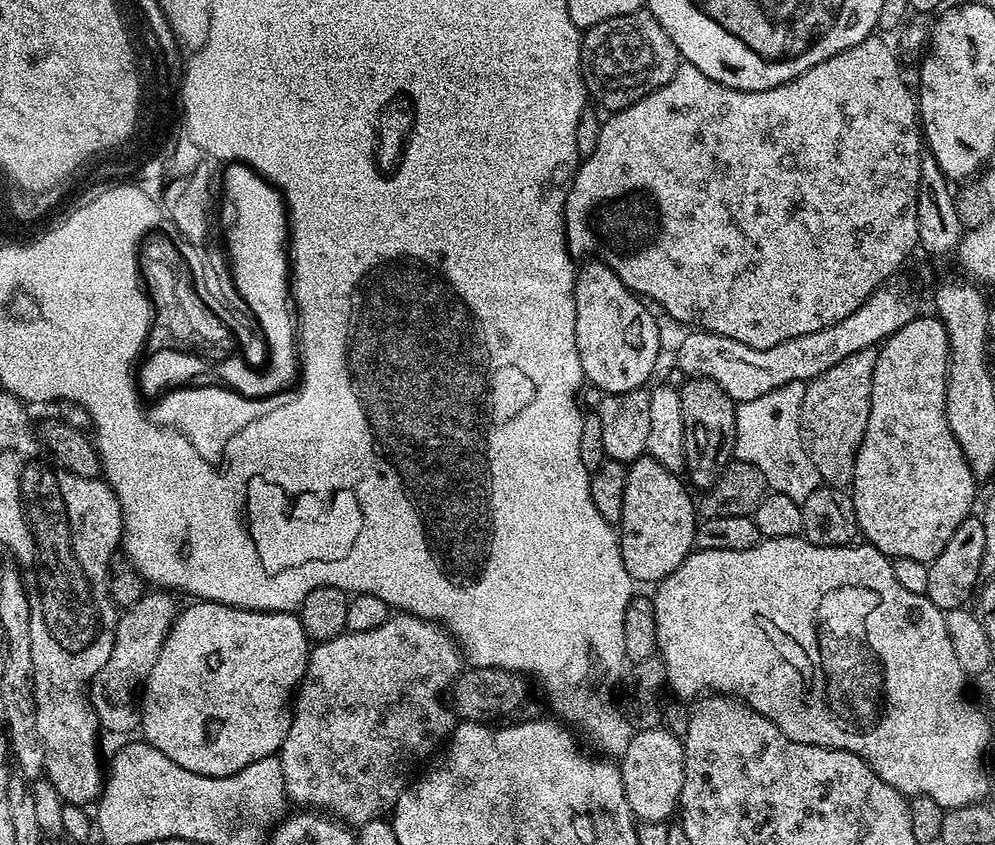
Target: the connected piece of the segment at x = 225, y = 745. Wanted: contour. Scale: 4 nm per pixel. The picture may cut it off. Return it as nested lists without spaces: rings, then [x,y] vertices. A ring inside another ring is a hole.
[[[213,600],[192,602],[188,609],[181,611],[164,633],[155,660],[152,661],[142,680],[142,699],[138,704],[138,728],[143,739],[187,771],[198,775],[222,777],[242,770],[256,759],[275,756],[279,753],[288,733],[288,721],[292,719],[294,693],[304,674],[304,665],[308,663],[310,641],[302,630],[299,615],[291,612],[255,612],[245,608],[235,608],[225,604],[216,604]]]

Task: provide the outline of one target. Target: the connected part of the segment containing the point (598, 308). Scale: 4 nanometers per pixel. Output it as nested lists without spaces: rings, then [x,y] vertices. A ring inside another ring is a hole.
[[[599,258],[589,259],[579,265],[572,292],[576,295],[576,345],[585,381],[604,394],[645,387],[660,356],[660,328],[655,318],[648,313],[649,305],[635,292],[631,292],[622,278],[618,278],[618,274],[614,274],[614,270],[610,270],[610,266],[606,266]]]

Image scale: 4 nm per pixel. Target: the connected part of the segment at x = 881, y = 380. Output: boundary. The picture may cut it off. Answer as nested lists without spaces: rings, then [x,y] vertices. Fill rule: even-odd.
[[[935,314],[917,315],[915,320],[906,322],[906,326],[898,329],[893,336],[879,345],[876,353],[876,365],[874,366],[874,378],[872,379],[872,393],[870,394],[870,418],[866,426],[866,434],[862,446],[858,450],[858,458],[854,466],[854,478],[850,485],[850,495],[856,507],[856,517],[860,523],[863,539],[873,548],[884,553],[889,558],[901,556],[904,560],[924,560],[931,562],[935,556],[942,554],[946,542],[950,542],[950,534],[958,530],[960,523],[973,511],[972,503],[976,500],[977,477],[973,476],[958,442],[948,425],[948,419],[944,413],[944,395],[948,385],[948,335],[944,329],[944,321]]]

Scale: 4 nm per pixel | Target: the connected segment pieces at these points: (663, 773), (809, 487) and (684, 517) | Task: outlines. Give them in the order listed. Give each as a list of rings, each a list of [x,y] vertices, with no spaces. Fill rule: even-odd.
[[[651,728],[641,732],[633,731],[623,745],[624,757],[618,760],[622,774],[622,786],[630,802],[630,810],[637,821],[659,824],[677,811],[684,781],[684,746],[681,737],[667,728]]]
[[[802,380],[786,382],[782,386],[770,390],[768,394],[762,394],[760,398],[739,401],[736,406],[736,446],[734,449],[735,459],[750,462],[754,466],[758,466],[758,470],[762,470],[772,492],[781,492],[786,494],[786,498],[794,498],[801,502],[810,498],[810,494],[814,494],[814,490],[818,490],[822,486],[820,475],[808,454],[806,441],[800,431],[804,385],[805,381]]]
[[[641,456],[627,465],[627,469],[626,494],[622,498],[622,518],[618,525],[622,562],[633,581],[659,582],[678,570],[694,551],[698,508],[688,497],[685,481],[651,456]]]

